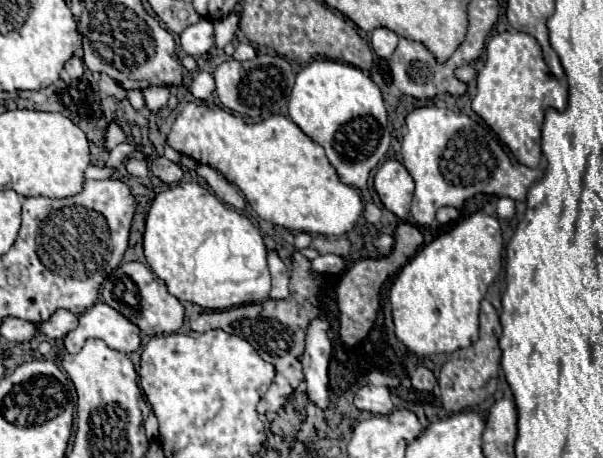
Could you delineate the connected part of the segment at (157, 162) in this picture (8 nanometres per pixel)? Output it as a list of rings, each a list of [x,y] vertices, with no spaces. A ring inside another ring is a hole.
[[[165,157],[153,159],[151,171],[153,171],[155,177],[159,177],[163,183],[169,183],[169,185],[179,183],[179,181],[183,179],[183,169],[181,169],[181,165],[177,165],[177,163],[173,163],[173,161],[165,159]]]

